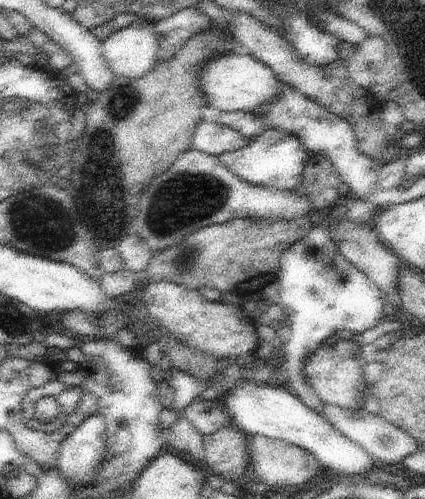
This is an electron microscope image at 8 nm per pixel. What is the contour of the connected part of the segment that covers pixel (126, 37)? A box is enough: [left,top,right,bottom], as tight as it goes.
[101,20,159,80]

